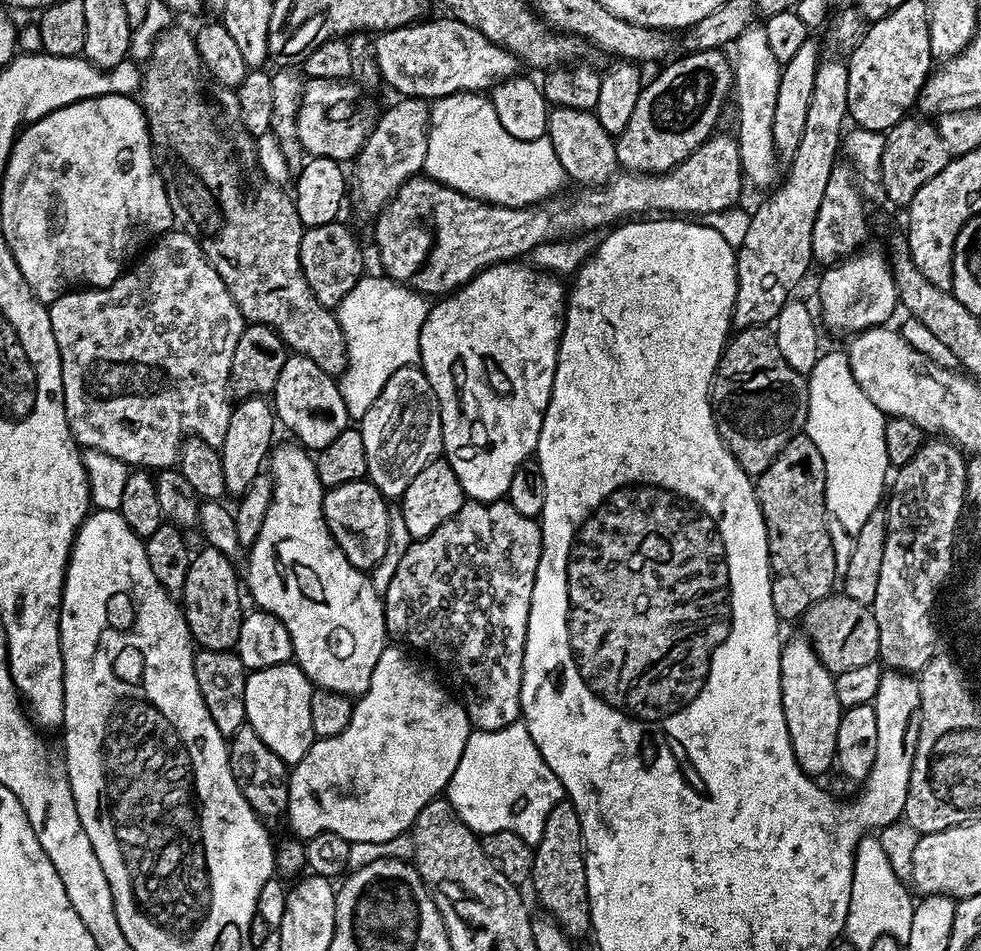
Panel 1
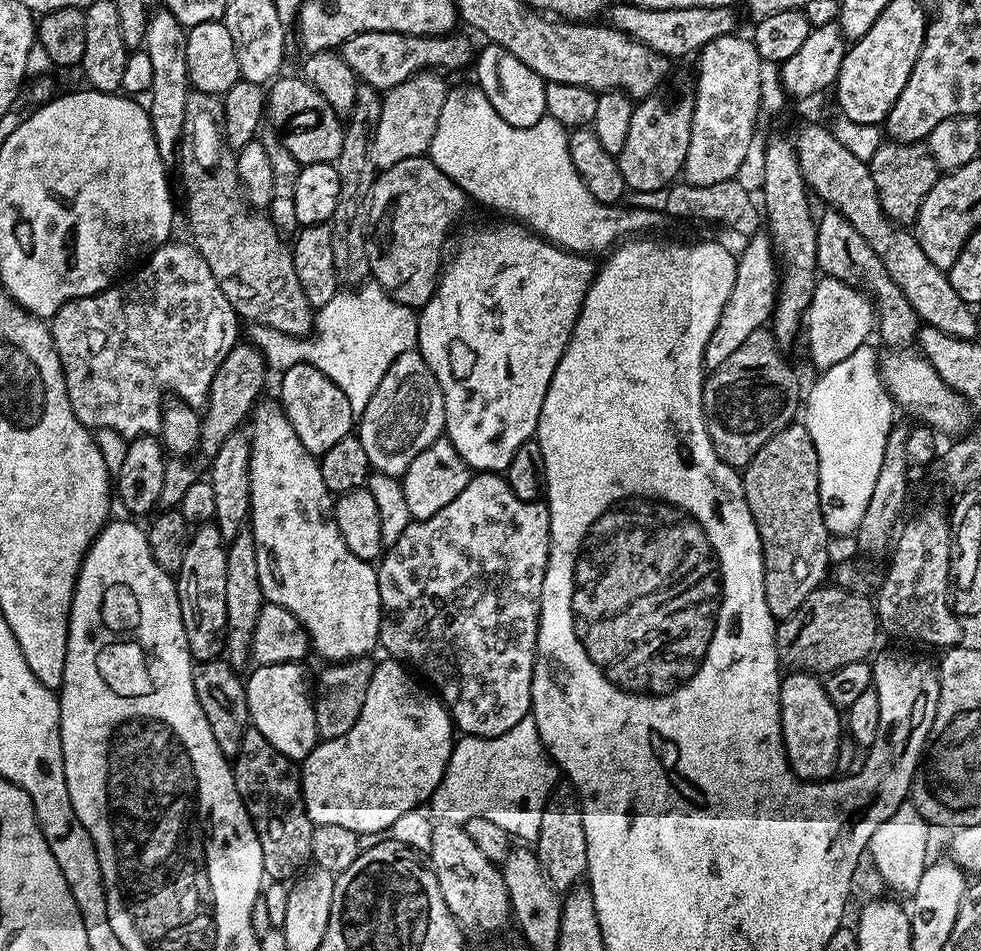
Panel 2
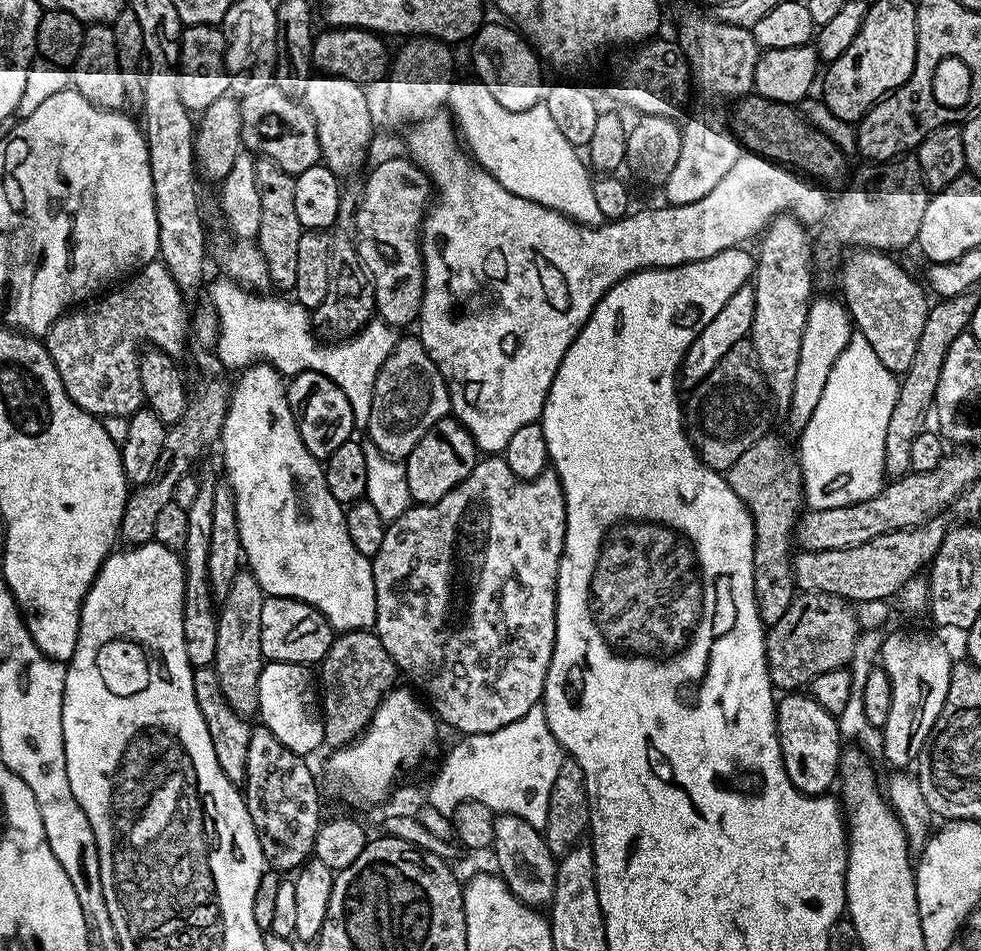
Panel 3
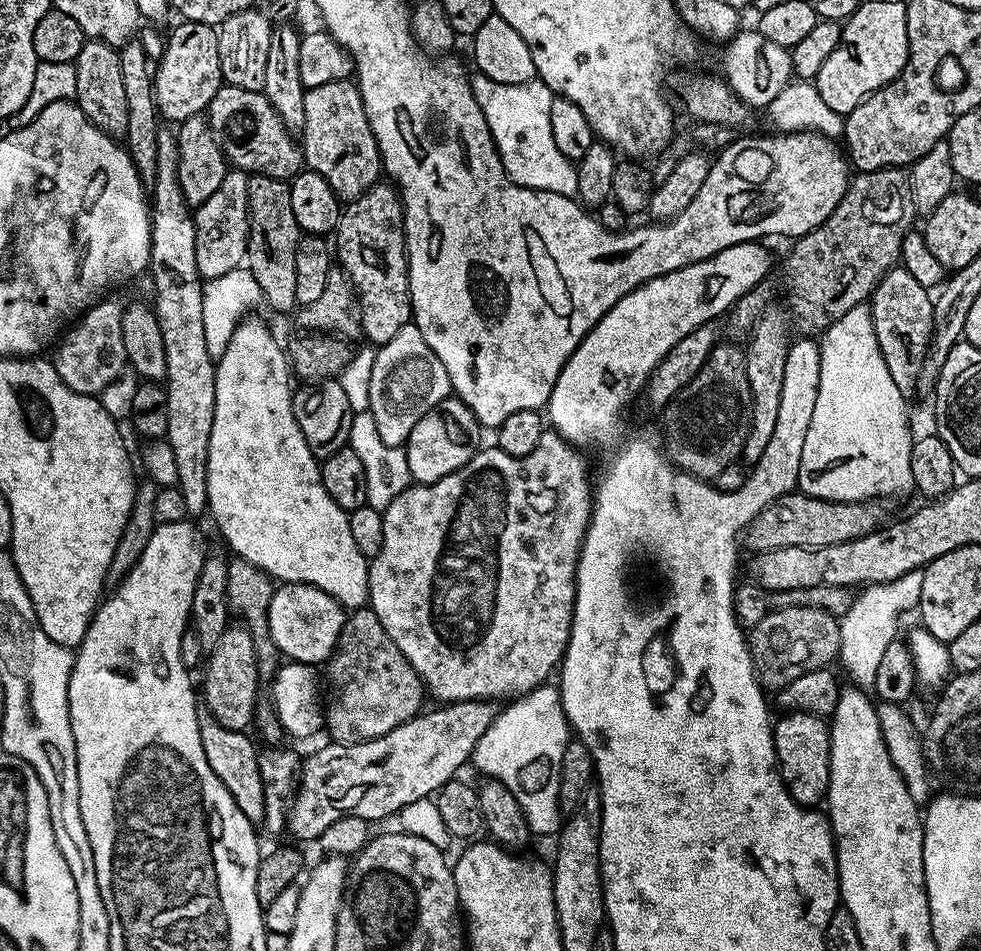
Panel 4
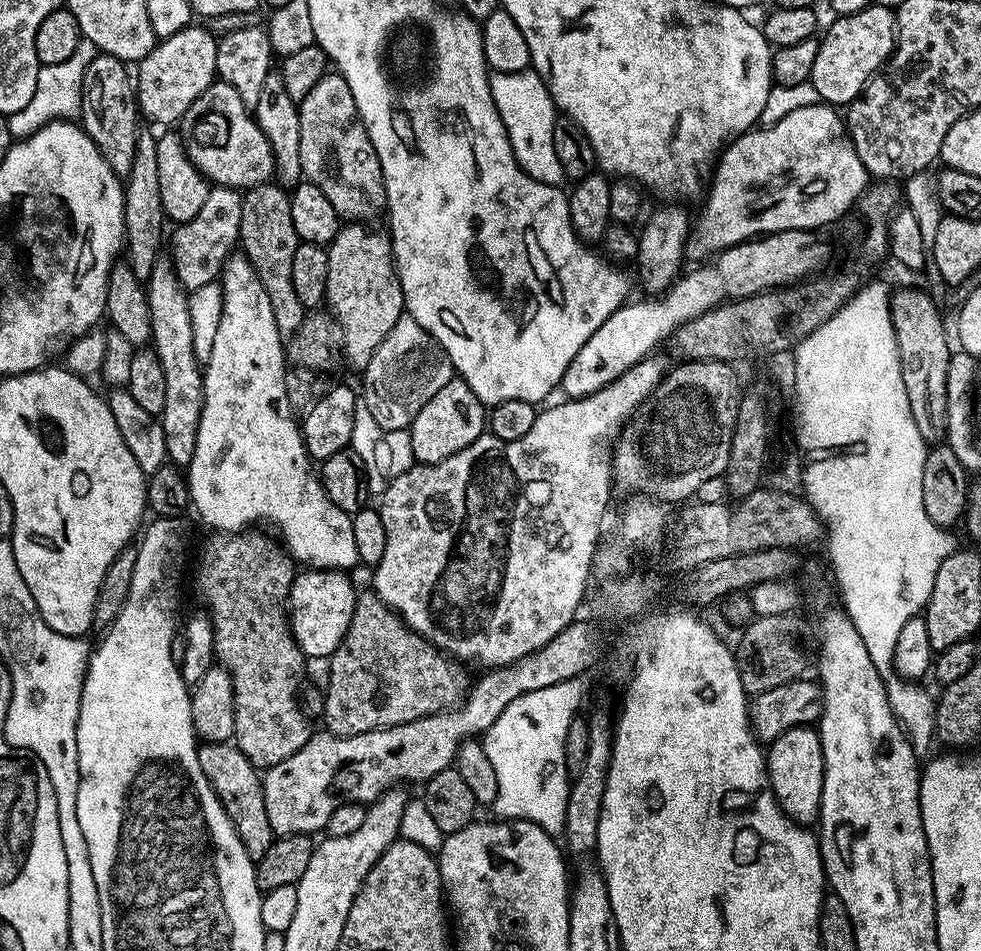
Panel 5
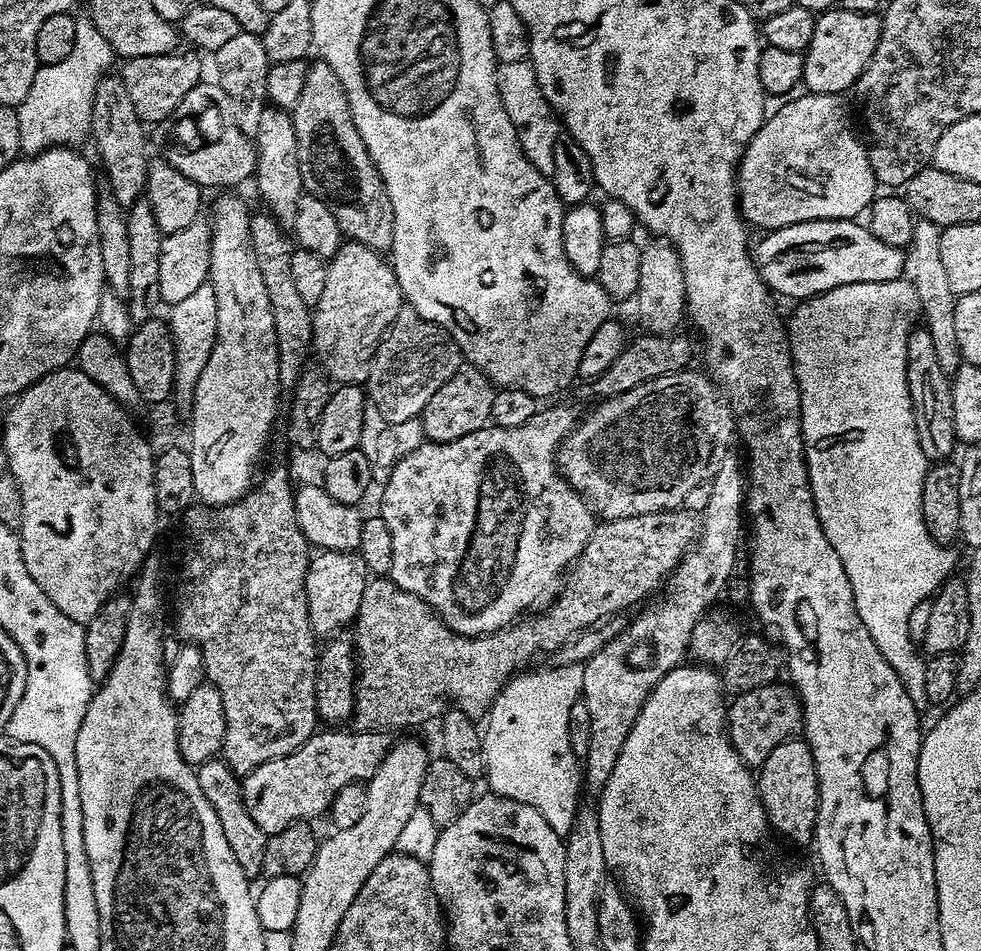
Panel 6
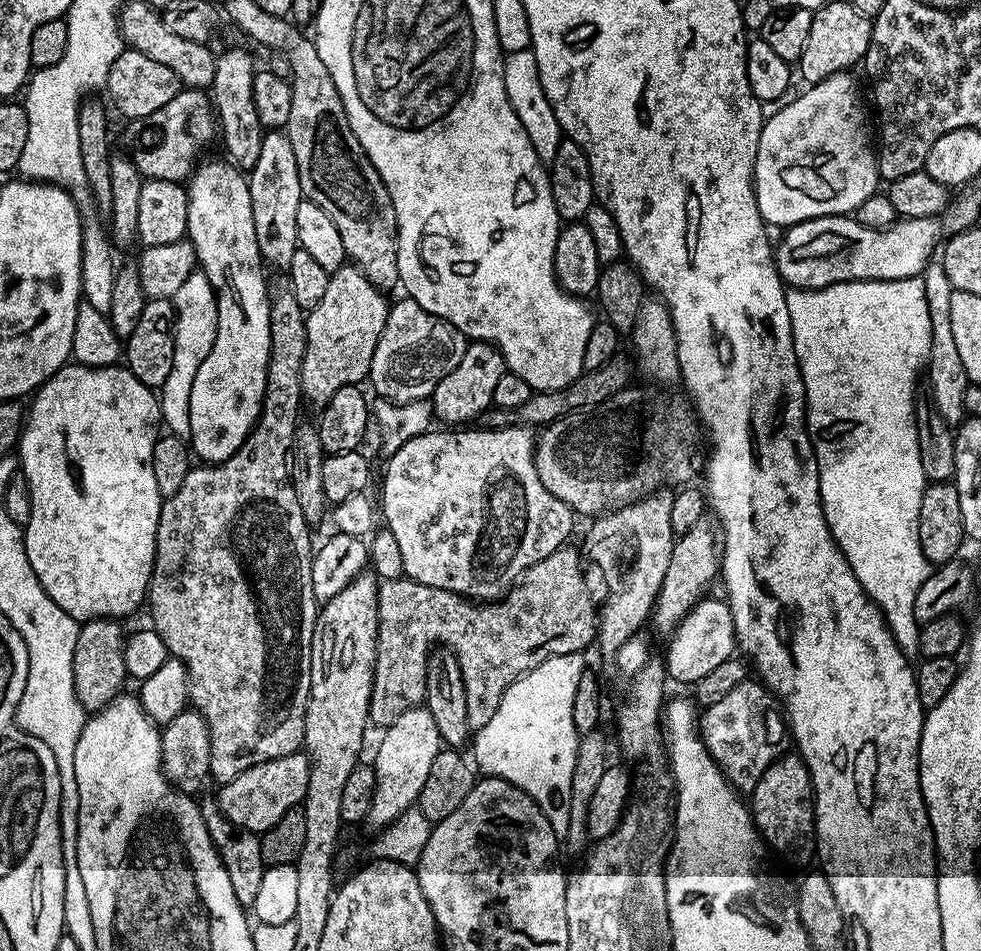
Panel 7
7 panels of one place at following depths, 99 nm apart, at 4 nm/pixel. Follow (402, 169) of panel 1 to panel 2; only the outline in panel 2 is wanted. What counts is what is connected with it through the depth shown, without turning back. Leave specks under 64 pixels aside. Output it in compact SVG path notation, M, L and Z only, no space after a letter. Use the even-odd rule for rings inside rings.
M436 70L420 72L383 93L382 114L372 140L372 154L379 169L429 151L443 103L450 95L450 84L440 76L443 75Z

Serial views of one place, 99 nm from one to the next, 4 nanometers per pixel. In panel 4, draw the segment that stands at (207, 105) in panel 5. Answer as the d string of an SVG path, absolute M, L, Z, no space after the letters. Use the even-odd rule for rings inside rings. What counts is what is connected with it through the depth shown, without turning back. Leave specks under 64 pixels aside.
M233 84L221 86L218 94L214 94L214 98L208 104L206 119L213 132L222 134L224 159L228 161L233 169L291 182L305 167L301 145L297 141L296 144L292 141L295 140L293 133L289 132L288 127L284 125L282 118L274 110L274 106L270 106L270 102L263 92L242 90Z

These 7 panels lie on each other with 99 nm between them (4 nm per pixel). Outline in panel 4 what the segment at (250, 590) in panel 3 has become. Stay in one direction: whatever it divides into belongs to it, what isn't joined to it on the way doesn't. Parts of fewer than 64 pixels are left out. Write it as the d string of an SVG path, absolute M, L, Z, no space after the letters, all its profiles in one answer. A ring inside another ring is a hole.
M229 626L222 638L218 638L218 646L214 646L214 650L207 653L206 663L202 668L202 704L215 720L226 726L226 730L248 732L253 727L258 707L256 675L262 668L256 659L254 638L248 633L247 627L239 627Z

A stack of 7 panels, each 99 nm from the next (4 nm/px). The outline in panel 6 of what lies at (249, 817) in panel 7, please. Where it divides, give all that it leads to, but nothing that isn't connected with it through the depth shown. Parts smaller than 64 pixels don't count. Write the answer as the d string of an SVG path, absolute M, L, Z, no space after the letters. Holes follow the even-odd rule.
M317 731L290 754L262 762L262 766L243 777L246 810L250 810L250 818L262 826L268 837L278 834L278 830L286 830L291 824L312 822L315 816L323 812L325 815L342 786L371 780L394 743L386 732L324 731L328 732Z

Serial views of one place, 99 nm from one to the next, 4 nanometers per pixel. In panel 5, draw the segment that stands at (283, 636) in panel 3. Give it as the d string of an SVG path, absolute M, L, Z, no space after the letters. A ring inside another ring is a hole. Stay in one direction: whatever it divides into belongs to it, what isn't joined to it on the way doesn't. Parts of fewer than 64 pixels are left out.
M308 568L297 571L292 579L288 595L288 626L292 629L292 637L298 642L305 657L330 658L338 650L350 626L350 618L354 618L354 606L358 595L358 588L352 585L348 576L351 575L344 570Z

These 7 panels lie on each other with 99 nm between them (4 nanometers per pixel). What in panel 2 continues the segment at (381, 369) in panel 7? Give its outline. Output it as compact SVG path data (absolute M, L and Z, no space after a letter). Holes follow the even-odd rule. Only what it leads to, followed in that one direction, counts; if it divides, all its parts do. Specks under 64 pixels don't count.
M419 350L398 354L398 358L390 362L390 370L382 374L374 398L370 398L366 410L358 417L358 435L362 446L366 446L366 458L370 458L379 475L403 477L410 462L414 462L426 446L441 439L443 432L444 399L438 378L434 378Z

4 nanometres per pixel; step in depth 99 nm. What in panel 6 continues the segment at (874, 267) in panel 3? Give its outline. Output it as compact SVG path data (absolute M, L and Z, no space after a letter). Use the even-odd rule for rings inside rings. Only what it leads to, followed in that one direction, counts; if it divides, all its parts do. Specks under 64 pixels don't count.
M923 326L913 327L908 336L908 357L906 358L906 378L912 399L912 413L918 434L918 446L929 462L944 462L958 445L954 410L952 409L952 383L949 373L942 370L938 354L934 351L934 341L928 329Z

